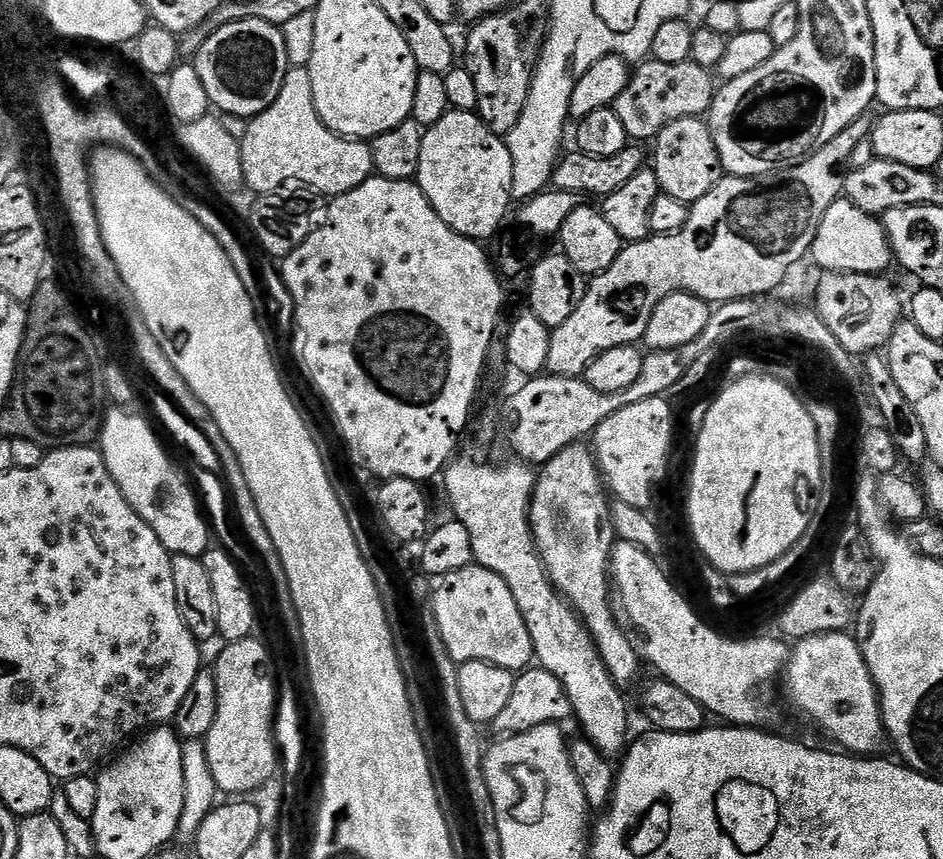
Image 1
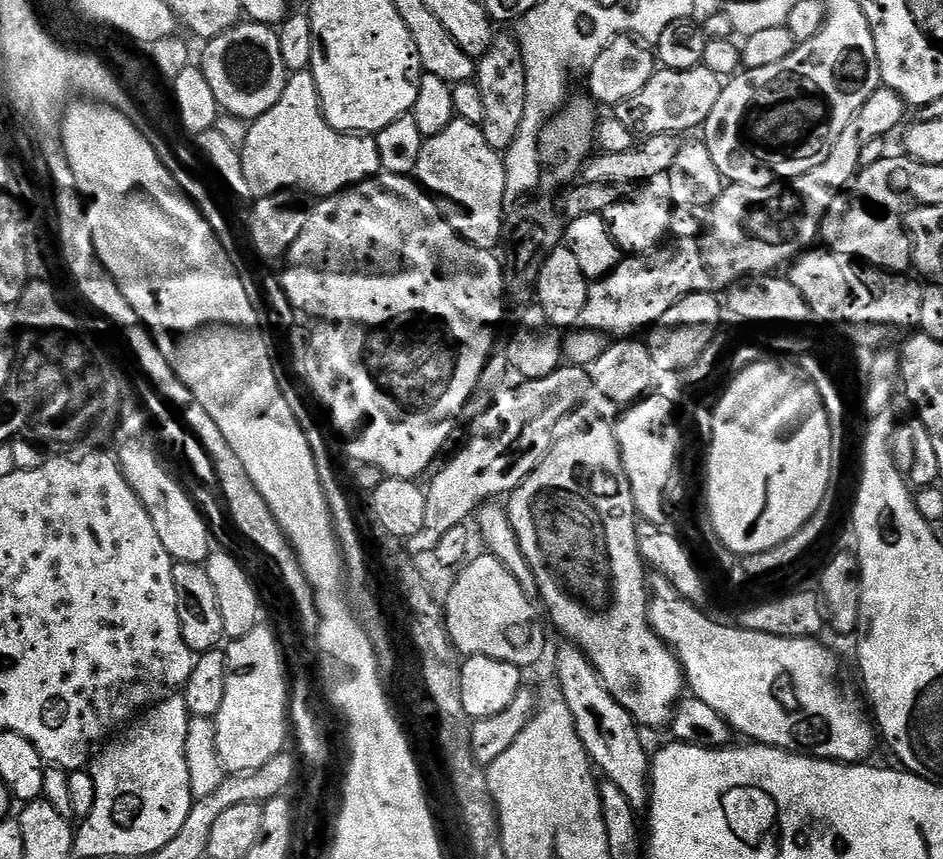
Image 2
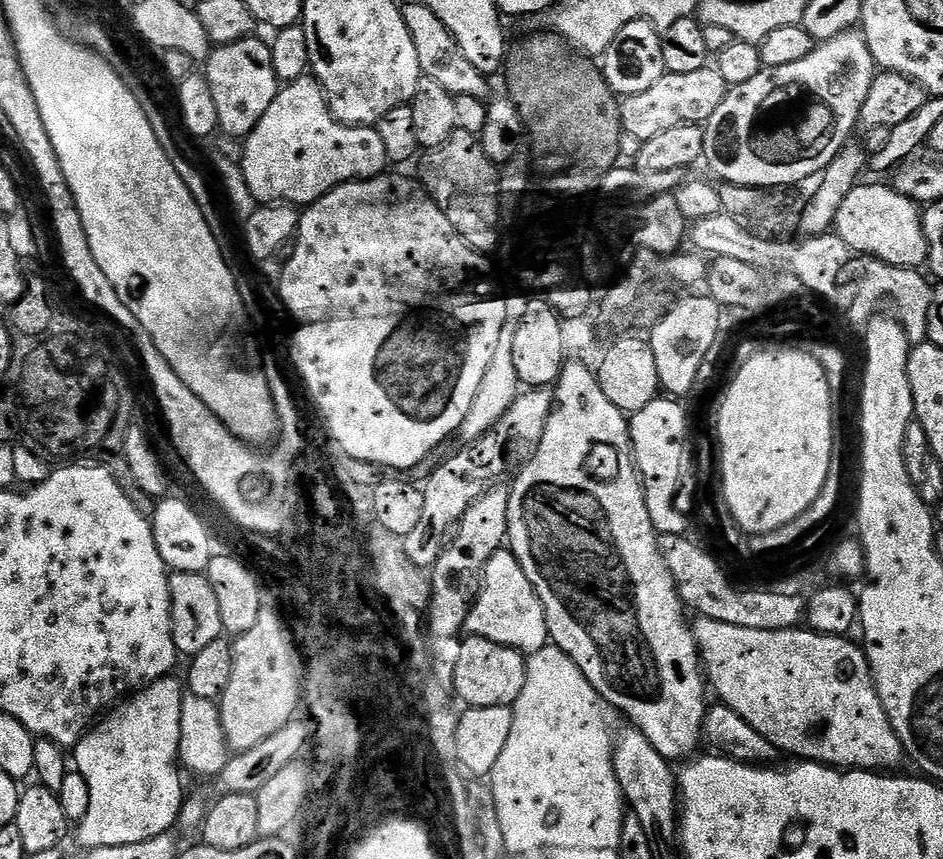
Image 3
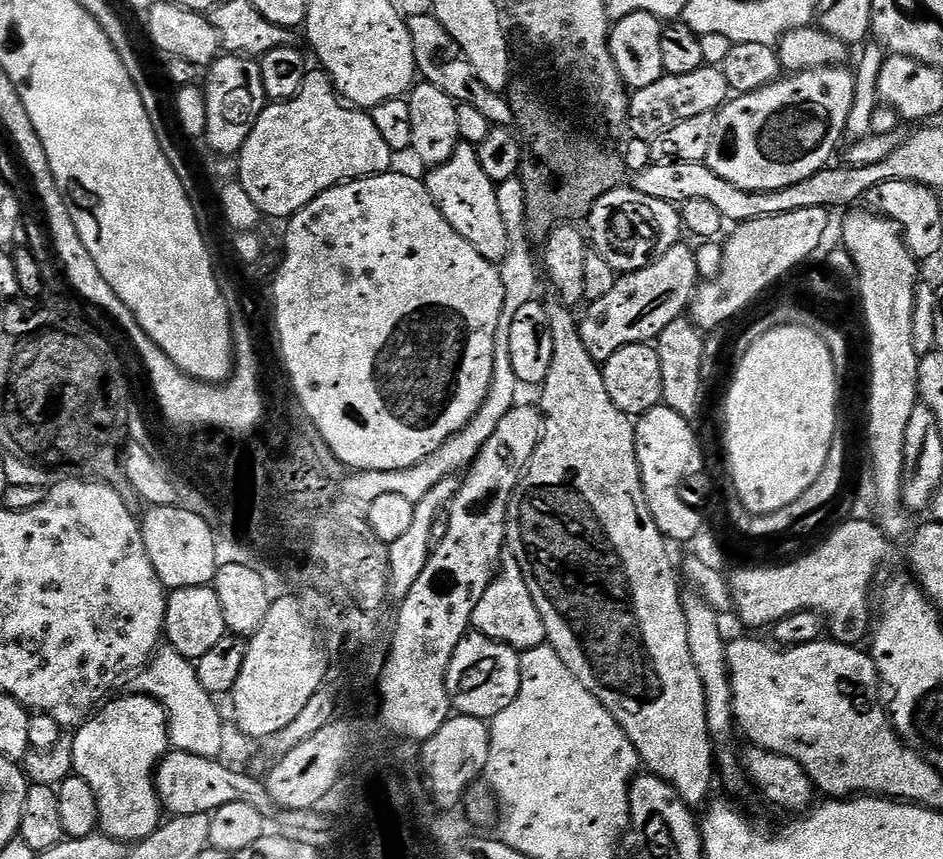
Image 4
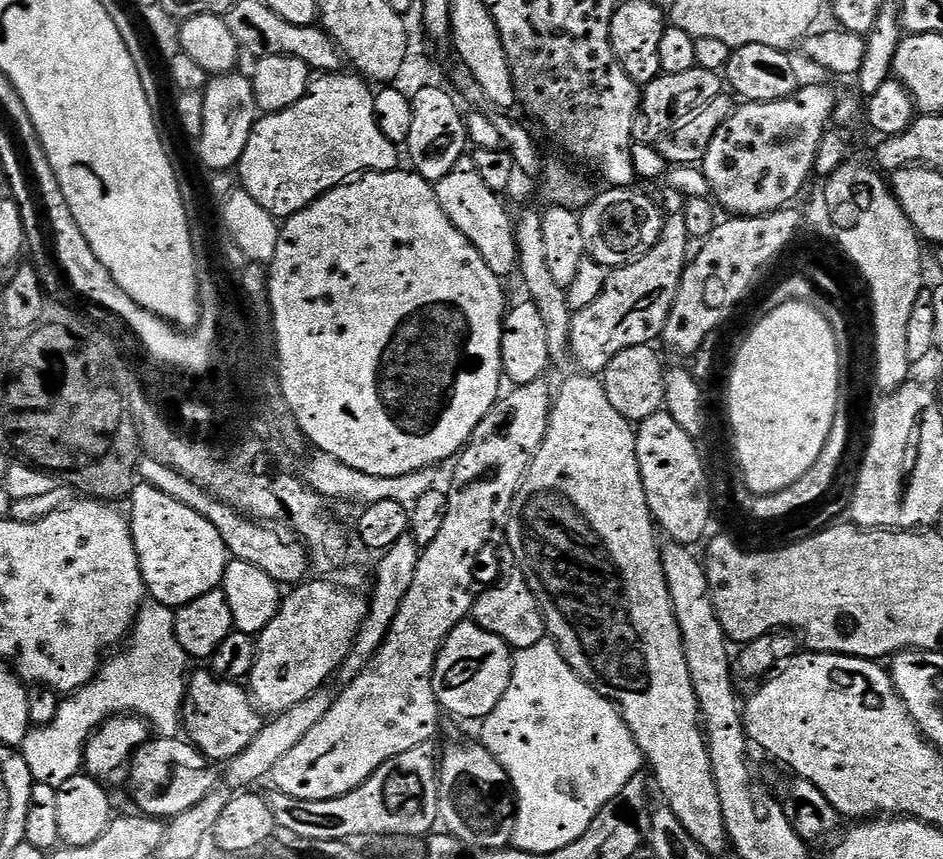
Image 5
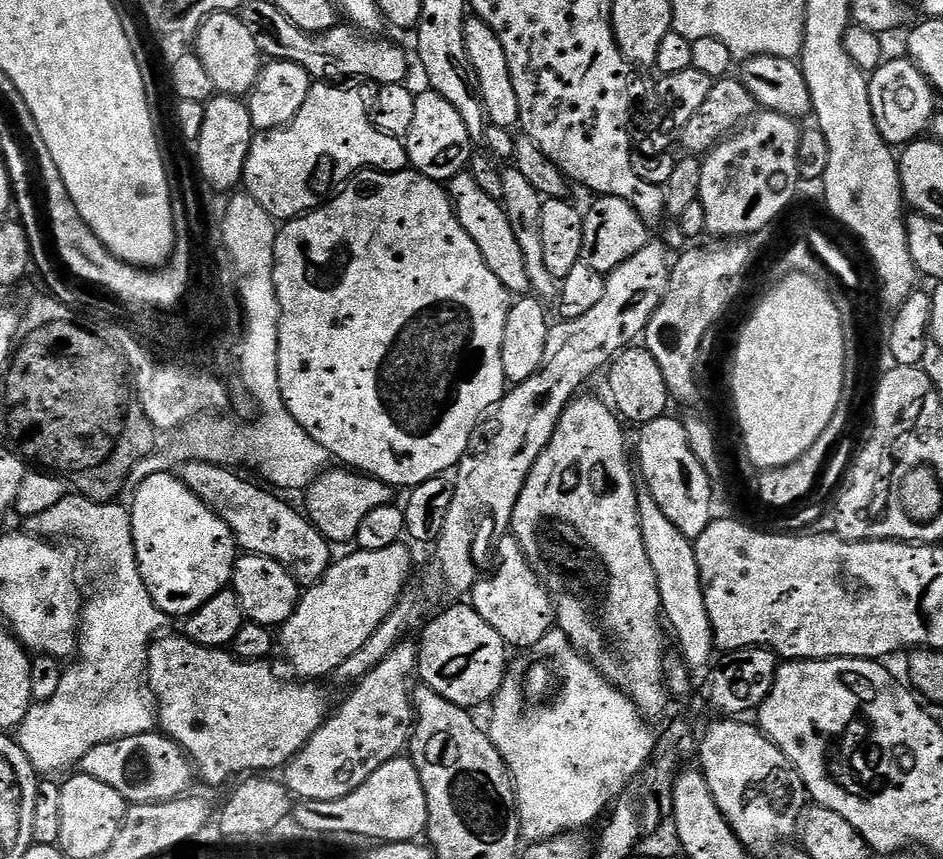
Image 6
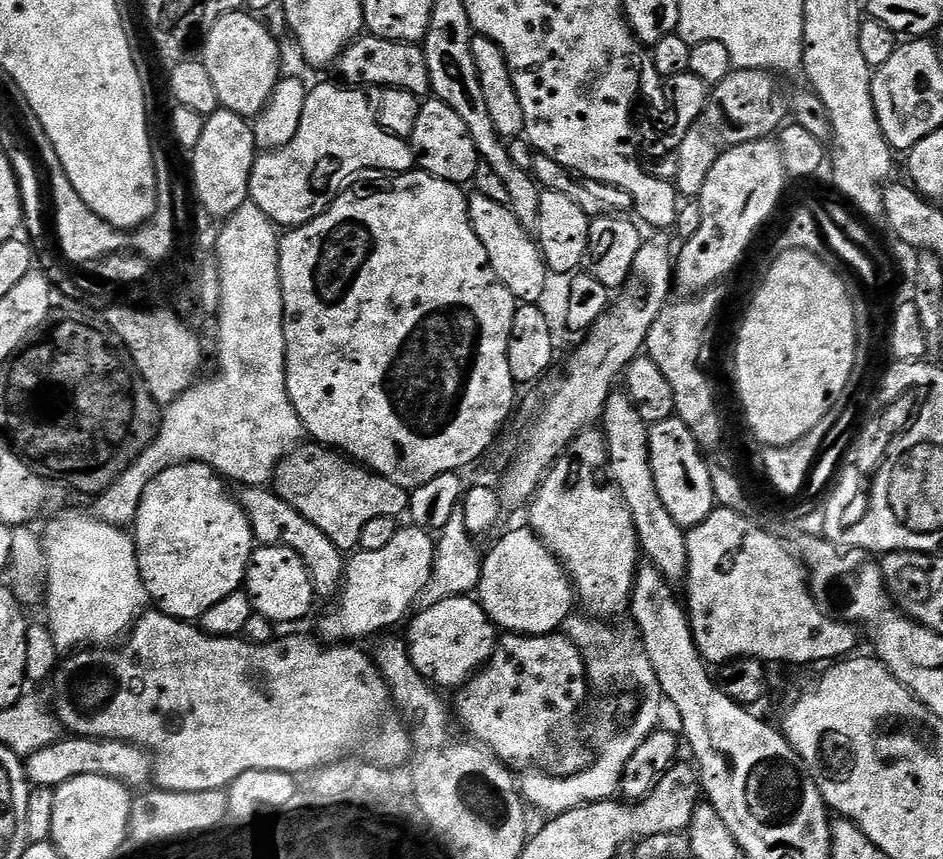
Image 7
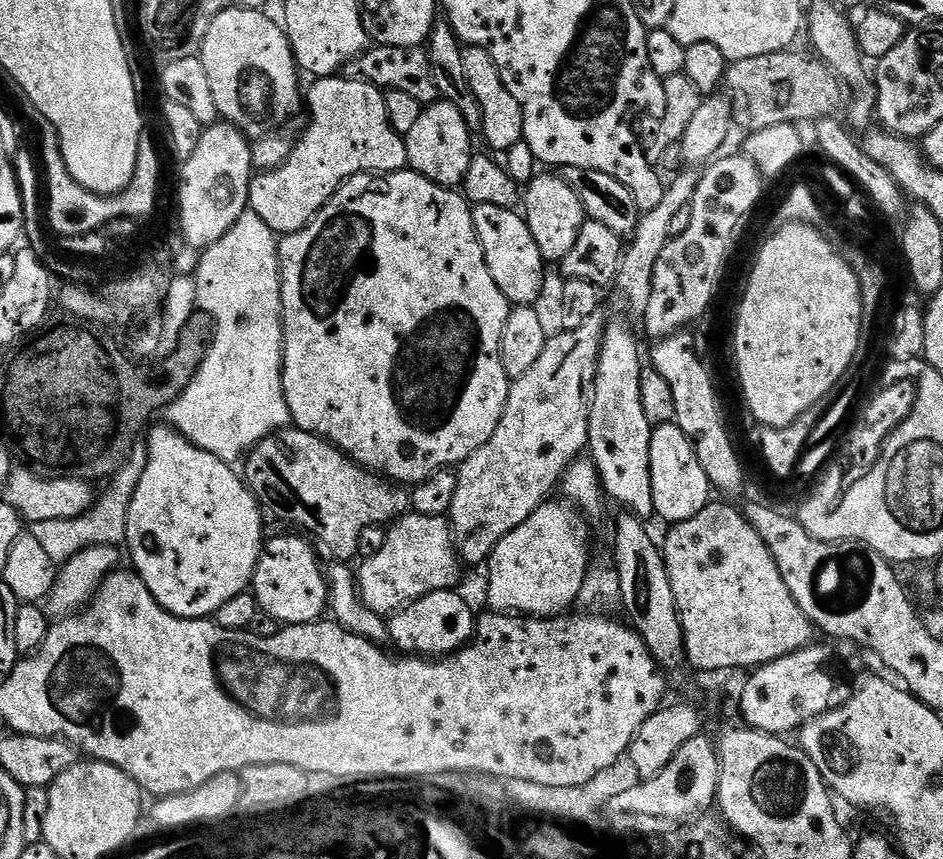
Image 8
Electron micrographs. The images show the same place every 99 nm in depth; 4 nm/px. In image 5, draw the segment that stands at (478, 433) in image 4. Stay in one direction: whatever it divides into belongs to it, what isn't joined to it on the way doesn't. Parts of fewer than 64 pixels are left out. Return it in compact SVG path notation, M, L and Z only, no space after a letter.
M317 451L315 455L316 457L312 456L307 461L308 469L304 474L302 473L302 476L313 492L317 492L319 496L323 496L329 502L335 502L340 498L357 500L360 506L367 506L374 502L398 502L405 506L411 506L417 504L431 488L437 487L438 484L435 467L423 468L410 474L398 474L394 478L382 478L381 476L362 474L362 470L354 470L354 466L346 466L342 462L338 462L338 458L325 452Z

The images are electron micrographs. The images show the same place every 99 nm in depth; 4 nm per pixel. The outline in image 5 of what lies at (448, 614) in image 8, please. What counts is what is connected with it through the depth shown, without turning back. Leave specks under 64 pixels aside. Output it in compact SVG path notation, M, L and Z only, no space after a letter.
M471 618L454 626L454 630L444 639L432 675L436 700L441 709L447 715L449 712L464 720L483 721L492 713L494 706L502 702L502 696L510 686L513 655L513 649L505 640L490 634Z

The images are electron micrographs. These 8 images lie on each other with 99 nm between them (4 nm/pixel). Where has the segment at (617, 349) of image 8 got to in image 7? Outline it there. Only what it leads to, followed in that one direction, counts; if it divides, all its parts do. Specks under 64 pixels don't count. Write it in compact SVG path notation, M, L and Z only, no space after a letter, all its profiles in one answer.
M613 391L608 397L602 417L602 431L608 451L610 479L626 502L630 518L634 518L634 530L640 543L640 551L664 576L669 584L679 585L688 575L688 537L685 529L670 518L670 510L662 506L658 498L658 486L654 486L654 474L650 470L648 429L644 419L636 413L636 407L623 391Z

